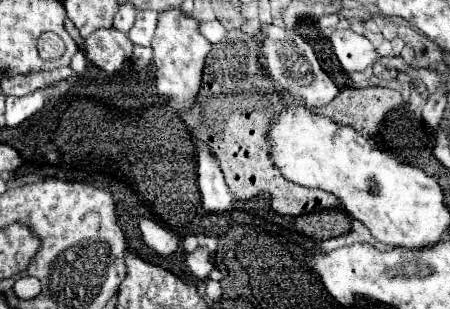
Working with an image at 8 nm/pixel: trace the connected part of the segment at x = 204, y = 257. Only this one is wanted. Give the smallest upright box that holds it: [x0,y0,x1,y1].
[186,247,214,279]

